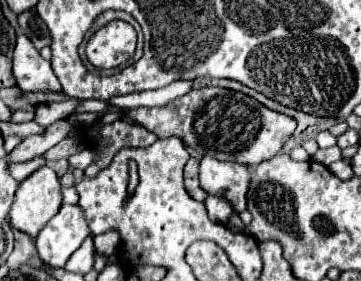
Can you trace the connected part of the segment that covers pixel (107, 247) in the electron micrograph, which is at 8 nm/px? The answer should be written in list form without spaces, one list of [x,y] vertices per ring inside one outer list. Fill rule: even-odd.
[[[108,230],[104,234],[98,234],[98,236],[94,236],[94,246],[96,246],[98,254],[112,256],[120,248],[120,234],[116,230]]]

